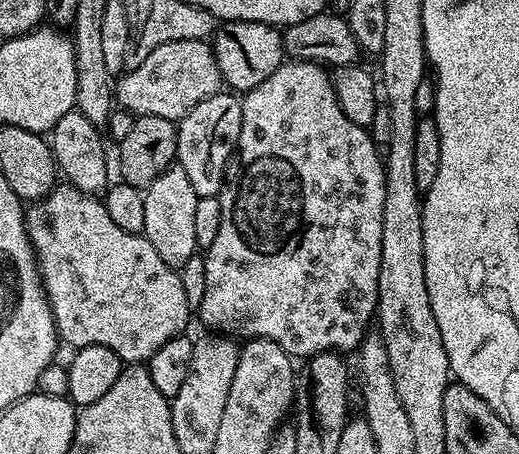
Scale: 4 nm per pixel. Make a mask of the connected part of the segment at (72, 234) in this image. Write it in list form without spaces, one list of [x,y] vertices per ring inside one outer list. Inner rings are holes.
[[[58,183],[51,189],[48,196],[42,198],[41,201],[33,202],[25,210],[25,214],[26,233],[34,242],[34,251],[39,263],[38,273],[42,277],[42,286],[46,288],[46,297],[50,300],[50,310],[58,328],[58,336],[65,344],[67,341],[71,345],[71,350],[77,351],[84,347],[99,345],[108,347],[108,351],[116,351],[116,355],[120,355],[123,363],[146,363],[149,362],[153,353],[160,351],[160,347],[164,347],[164,343],[168,343],[168,339],[181,337],[187,332],[186,324],[189,323],[190,317],[192,321],[192,309],[188,305],[187,296],[184,295],[179,270],[168,267],[168,263],[164,263],[164,259],[160,259],[156,247],[152,247],[152,243],[148,243],[145,235],[124,231],[124,227],[119,227],[112,219],[112,215],[108,215],[105,204],[97,196],[80,191],[75,185]]]

